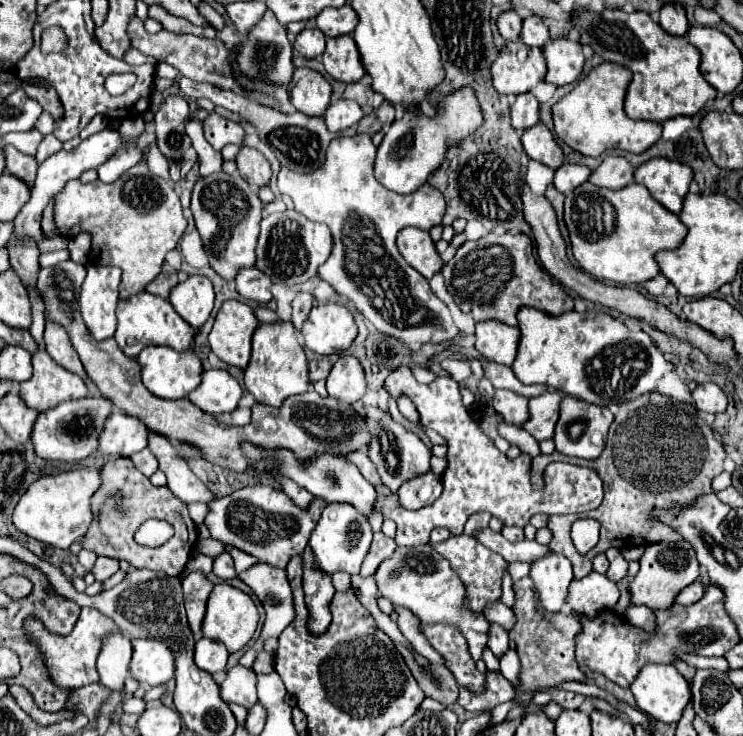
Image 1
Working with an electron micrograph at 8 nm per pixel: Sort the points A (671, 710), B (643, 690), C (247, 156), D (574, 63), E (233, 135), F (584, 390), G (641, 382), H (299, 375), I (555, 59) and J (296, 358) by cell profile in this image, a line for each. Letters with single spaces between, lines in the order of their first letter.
A B
C
D I
E
F G
H J

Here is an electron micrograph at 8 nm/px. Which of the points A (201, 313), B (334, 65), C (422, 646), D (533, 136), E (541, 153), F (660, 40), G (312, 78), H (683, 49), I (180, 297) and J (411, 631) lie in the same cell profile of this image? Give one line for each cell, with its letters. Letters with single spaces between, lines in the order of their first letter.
A I
B
C J
D E
F H
G

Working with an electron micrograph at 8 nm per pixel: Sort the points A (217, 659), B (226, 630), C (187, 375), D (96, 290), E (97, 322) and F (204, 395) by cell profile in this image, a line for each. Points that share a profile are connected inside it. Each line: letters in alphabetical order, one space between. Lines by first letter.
A
B
C
D E
F

